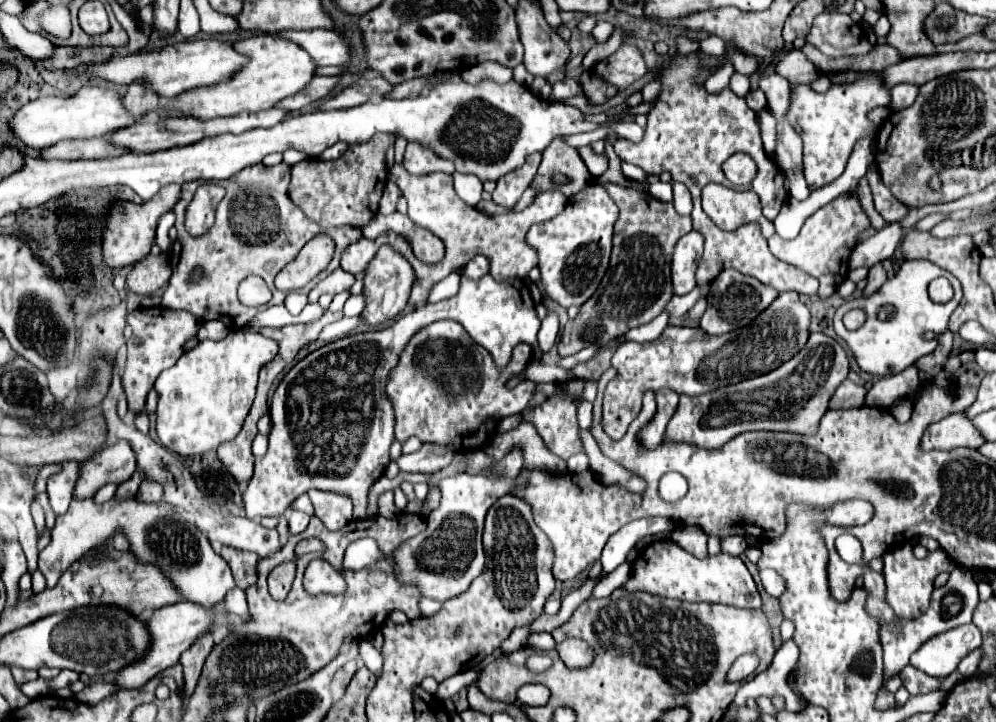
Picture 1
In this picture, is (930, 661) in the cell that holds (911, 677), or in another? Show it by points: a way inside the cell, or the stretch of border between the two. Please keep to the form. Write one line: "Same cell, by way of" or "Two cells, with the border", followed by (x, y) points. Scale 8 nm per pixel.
Two cells, with the border (910, 663), (923, 673), (939, 679), (946, 678), (947, 675), (957, 671)

